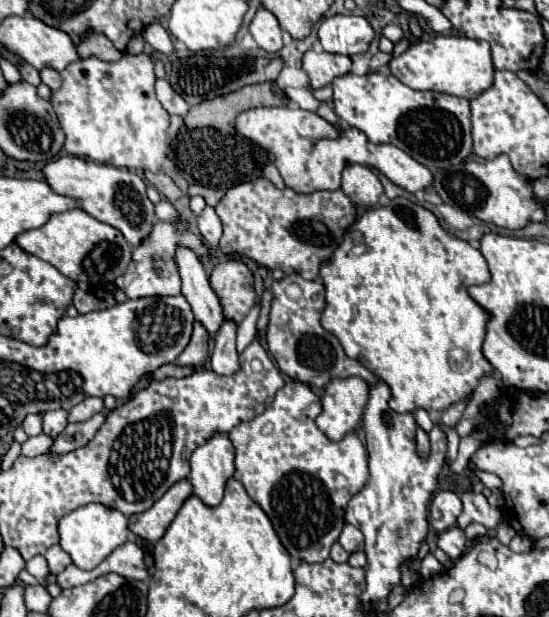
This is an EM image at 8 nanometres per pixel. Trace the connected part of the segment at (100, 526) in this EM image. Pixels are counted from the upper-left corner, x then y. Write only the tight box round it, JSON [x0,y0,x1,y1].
[59,503,129,569]

